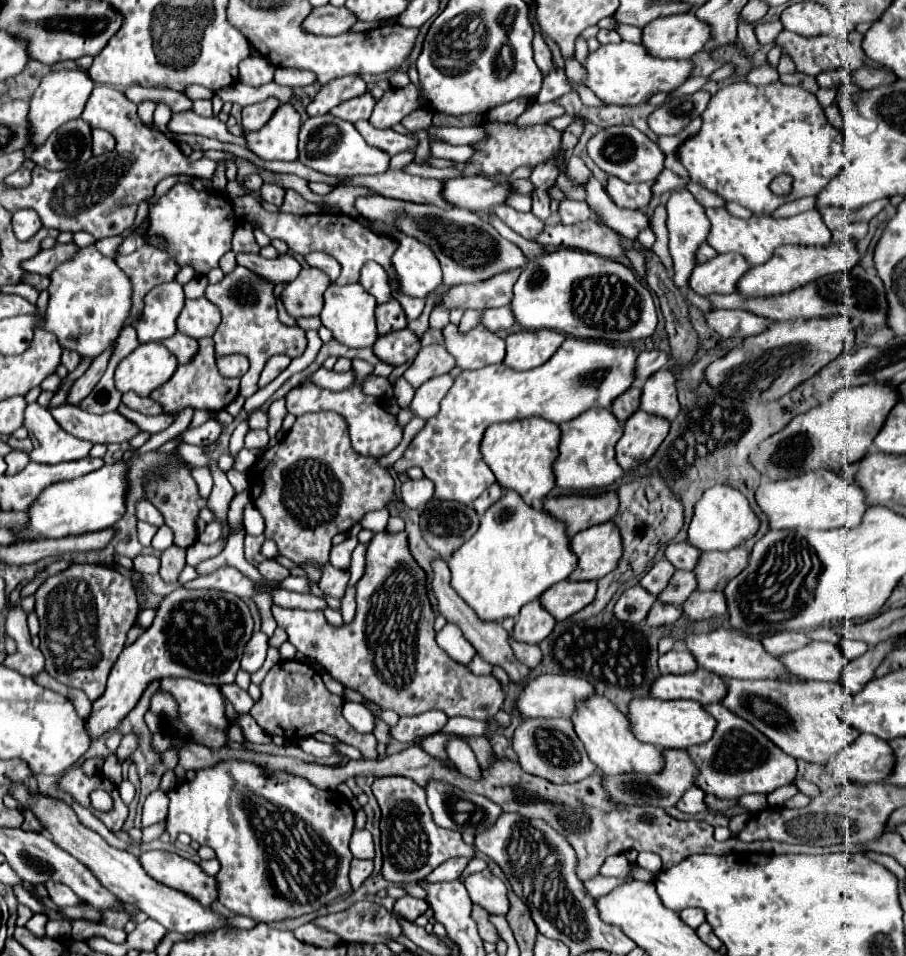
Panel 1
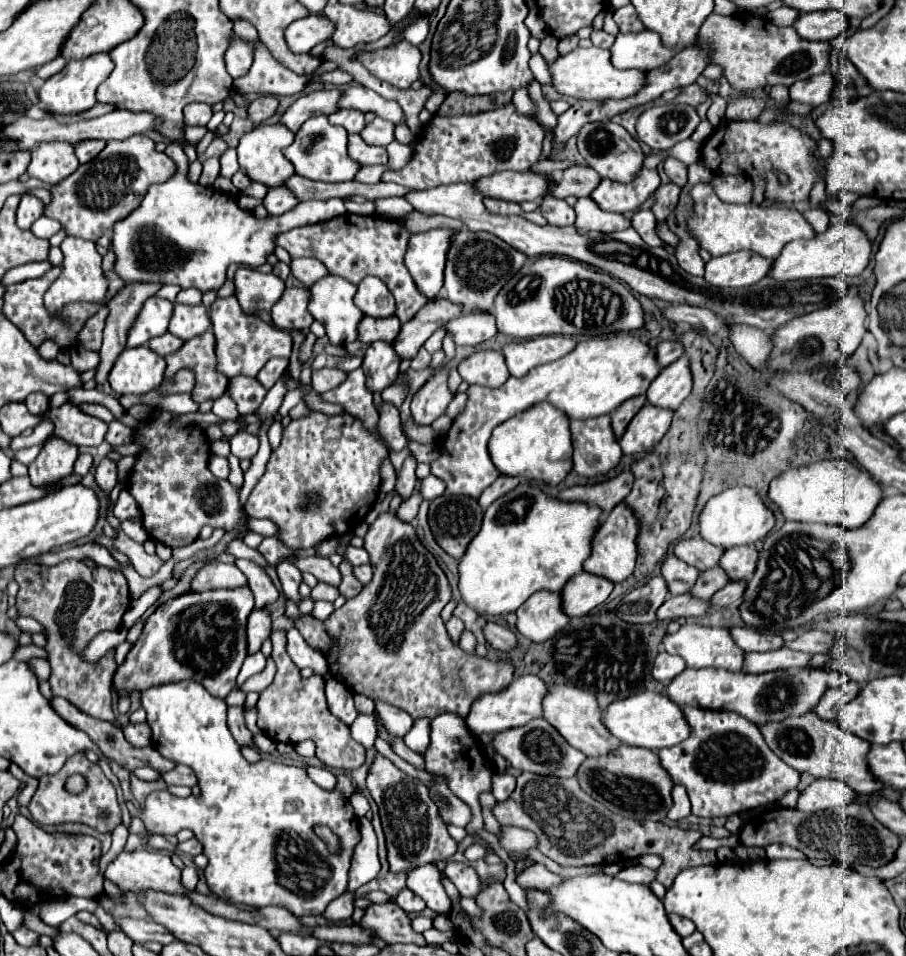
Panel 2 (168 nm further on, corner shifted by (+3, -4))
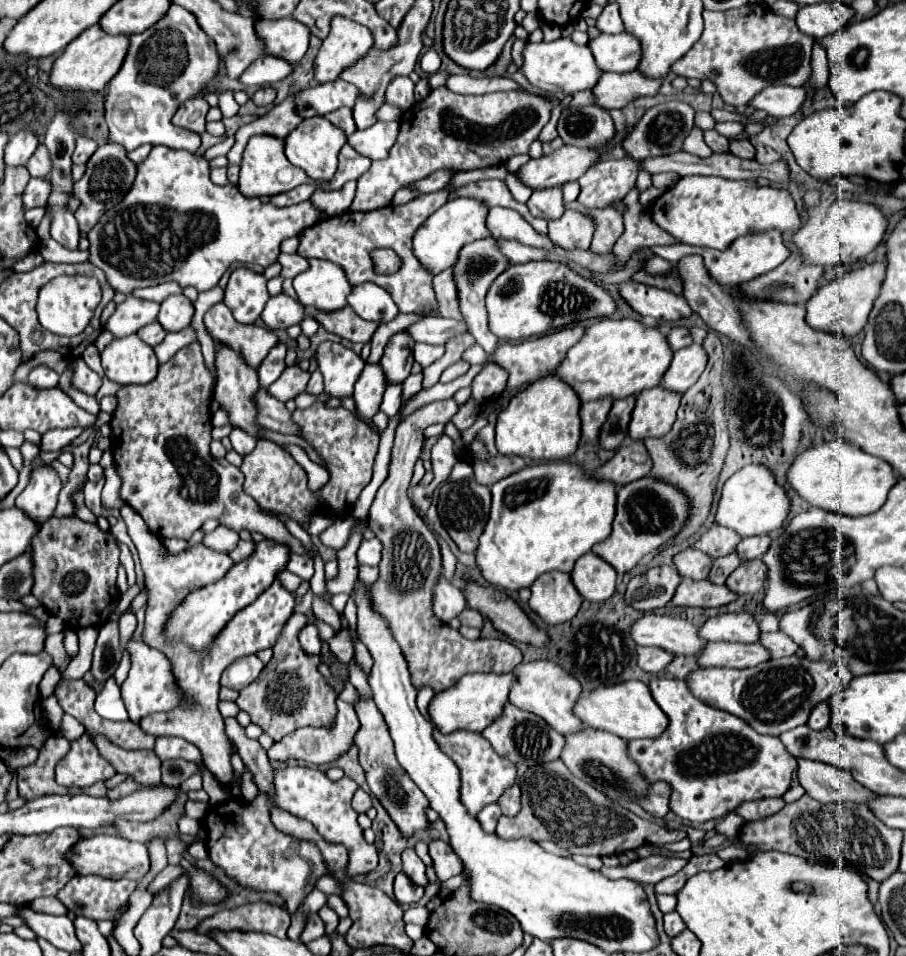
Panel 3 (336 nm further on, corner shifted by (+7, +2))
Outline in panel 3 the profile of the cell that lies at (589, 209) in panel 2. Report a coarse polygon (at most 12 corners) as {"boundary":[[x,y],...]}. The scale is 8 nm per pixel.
{"boundary":[[566,210],[548,222],[548,236],[562,248],[590,248],[596,224]]}

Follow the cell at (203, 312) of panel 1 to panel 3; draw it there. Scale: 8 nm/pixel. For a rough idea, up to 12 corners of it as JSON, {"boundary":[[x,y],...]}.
{"boundary":[[168,296],[158,322],[168,332],[188,328],[194,316],[192,302]]}

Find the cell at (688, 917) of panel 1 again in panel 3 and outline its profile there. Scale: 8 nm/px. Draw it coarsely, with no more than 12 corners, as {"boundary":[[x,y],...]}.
{"boundary":[[678,912],[664,914],[664,930],[678,936],[686,924]]}

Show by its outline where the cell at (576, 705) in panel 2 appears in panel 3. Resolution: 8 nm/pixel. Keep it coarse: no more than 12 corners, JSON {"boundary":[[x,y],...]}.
{"boundary":[[550,660],[520,664],[514,706],[562,736],[574,716],[582,686]]}

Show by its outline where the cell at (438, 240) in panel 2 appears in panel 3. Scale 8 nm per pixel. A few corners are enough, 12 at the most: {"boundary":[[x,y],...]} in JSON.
{"boundary":[[454,198],[412,238],[414,256],[434,276],[472,240],[490,236],[488,206]]}

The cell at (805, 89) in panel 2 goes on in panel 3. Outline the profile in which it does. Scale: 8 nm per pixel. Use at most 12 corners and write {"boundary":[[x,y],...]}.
{"boundary":[[780,84],[750,104],[786,118],[806,100],[806,88]]}

